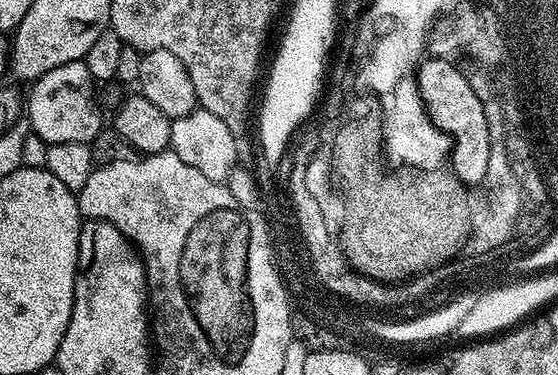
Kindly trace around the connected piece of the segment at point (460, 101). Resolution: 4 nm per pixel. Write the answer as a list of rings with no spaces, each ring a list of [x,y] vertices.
[[[453,62],[431,63],[420,65],[417,81],[422,86],[421,97],[429,104],[429,120],[450,138],[452,175],[457,175],[465,184],[484,185],[491,172],[491,157],[486,151],[487,121],[483,116],[483,104],[472,90],[474,81],[465,77]]]

